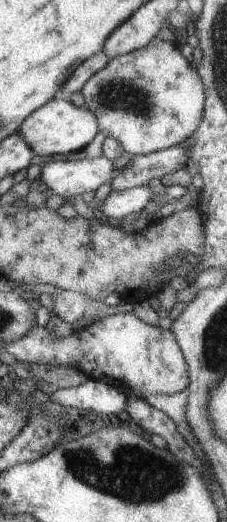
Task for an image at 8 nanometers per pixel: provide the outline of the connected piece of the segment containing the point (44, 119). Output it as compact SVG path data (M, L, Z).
M56 97L29 114L17 131L35 155L43 155L43 157L67 155L84 150L99 132L98 119L92 111Z

